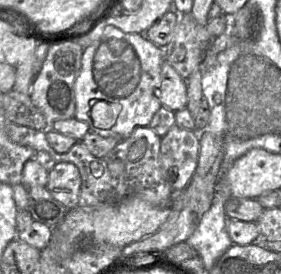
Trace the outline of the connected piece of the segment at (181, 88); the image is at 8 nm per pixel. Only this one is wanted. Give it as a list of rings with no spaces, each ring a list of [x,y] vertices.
[[[166,60],[161,67],[161,82],[156,89],[157,97],[163,107],[173,112],[187,106],[187,84]]]

